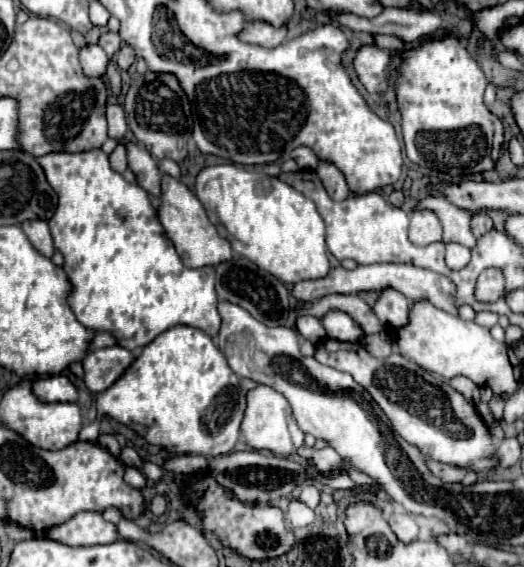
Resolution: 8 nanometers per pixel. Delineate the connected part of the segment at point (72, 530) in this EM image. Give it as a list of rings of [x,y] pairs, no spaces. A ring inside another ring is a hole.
[[[82,511],[80,515],[72,517],[68,523],[48,529],[46,540],[50,539],[54,539],[55,542],[60,541],[70,547],[84,547],[117,542],[118,535],[116,535],[114,523],[104,521],[102,513]]]

